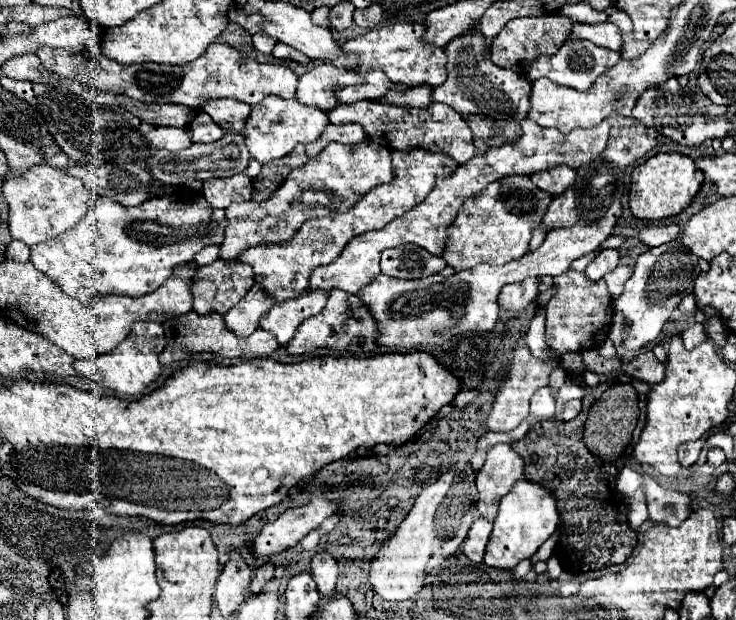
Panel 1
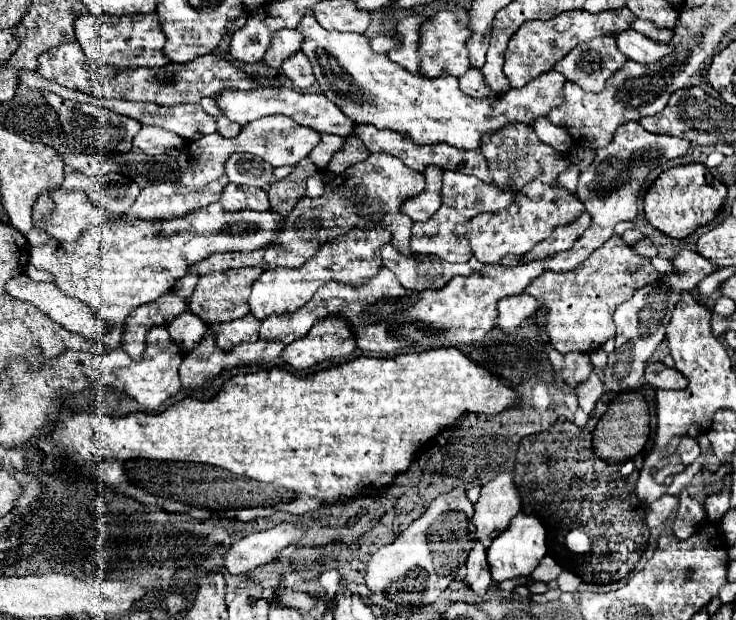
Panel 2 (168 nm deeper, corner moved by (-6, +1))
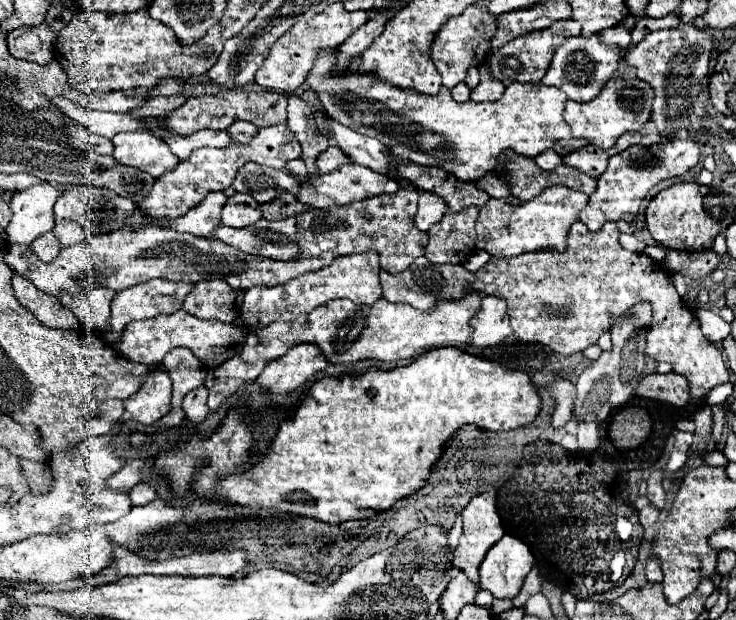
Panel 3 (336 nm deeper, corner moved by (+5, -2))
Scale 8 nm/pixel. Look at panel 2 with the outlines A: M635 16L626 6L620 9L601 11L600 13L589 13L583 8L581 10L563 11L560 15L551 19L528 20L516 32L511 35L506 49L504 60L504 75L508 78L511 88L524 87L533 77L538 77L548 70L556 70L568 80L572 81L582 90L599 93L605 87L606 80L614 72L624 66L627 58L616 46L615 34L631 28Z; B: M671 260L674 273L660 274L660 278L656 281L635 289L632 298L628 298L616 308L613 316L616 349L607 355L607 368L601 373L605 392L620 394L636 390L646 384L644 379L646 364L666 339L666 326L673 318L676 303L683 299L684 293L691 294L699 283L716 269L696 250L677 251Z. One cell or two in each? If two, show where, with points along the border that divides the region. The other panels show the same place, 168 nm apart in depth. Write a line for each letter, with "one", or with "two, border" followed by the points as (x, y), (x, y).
A: two, border (614, 34), (608, 33), (578, 42), (553, 66), (553, 69)
B: one

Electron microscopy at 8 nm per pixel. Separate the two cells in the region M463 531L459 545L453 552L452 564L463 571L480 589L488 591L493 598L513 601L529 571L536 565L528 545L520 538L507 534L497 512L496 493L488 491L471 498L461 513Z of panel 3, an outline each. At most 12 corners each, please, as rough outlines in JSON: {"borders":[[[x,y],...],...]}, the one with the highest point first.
{"borders":[[[496,493],[471,498],[452,564],[480,586],[479,568],[506,533]],[[505,533],[480,564],[480,589],[513,601],[534,565]]]}

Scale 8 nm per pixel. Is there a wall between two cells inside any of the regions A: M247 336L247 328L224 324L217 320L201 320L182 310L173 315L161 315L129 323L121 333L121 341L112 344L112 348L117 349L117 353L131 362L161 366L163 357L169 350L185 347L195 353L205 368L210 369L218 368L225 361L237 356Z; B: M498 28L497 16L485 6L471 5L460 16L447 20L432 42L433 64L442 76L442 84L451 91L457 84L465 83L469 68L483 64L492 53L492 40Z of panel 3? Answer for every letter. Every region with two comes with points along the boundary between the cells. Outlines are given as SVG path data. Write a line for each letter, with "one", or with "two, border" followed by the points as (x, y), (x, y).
A: one
B: one

